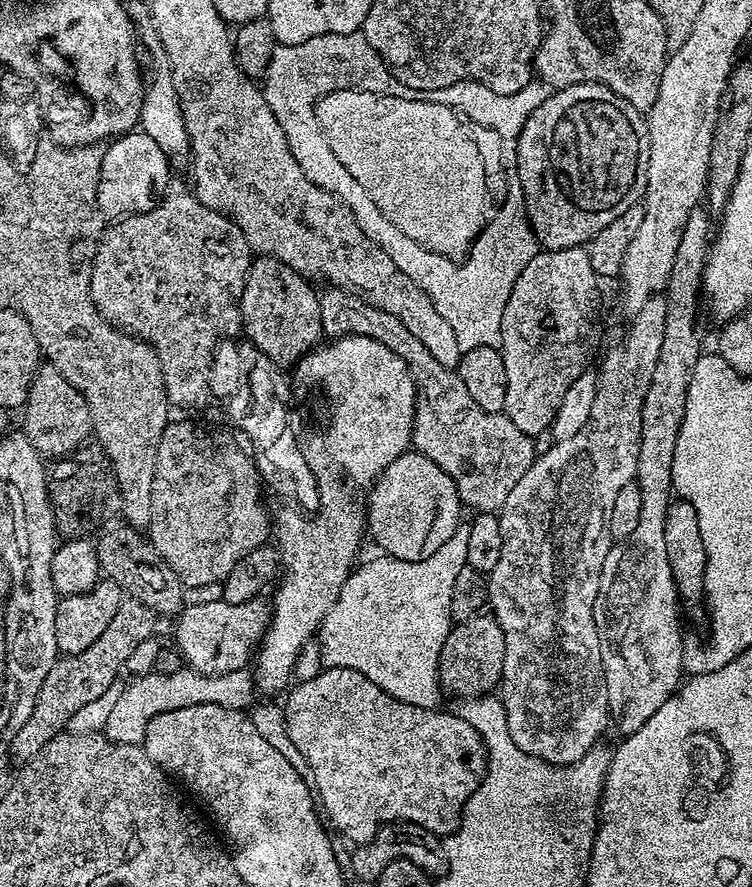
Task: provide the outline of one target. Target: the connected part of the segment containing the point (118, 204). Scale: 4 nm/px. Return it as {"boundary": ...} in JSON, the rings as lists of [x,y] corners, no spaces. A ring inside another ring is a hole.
{"boundary":[[[133,130],[113,139],[104,148],[102,170],[98,178],[96,205],[100,207],[101,217],[123,218],[149,212],[158,196],[156,188],[163,189],[169,183],[168,171],[170,165],[166,154],[162,154],[158,142],[154,142],[150,134]]]}

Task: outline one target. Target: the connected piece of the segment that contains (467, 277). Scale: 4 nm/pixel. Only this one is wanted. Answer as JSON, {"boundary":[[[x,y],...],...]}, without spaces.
{"boundary":[[[363,31],[350,34],[322,34],[301,44],[281,47],[272,61],[266,83],[272,87],[272,93],[269,91],[266,96],[268,105],[283,126],[290,150],[298,166],[302,166],[306,178],[319,188],[334,193],[354,214],[366,238],[370,238],[370,242],[386,250],[394,266],[398,266],[398,270],[402,270],[406,278],[414,281],[430,297],[438,314],[442,314],[450,330],[454,330],[454,338],[460,349],[469,352],[478,346],[499,345],[500,323],[506,320],[506,316],[499,312],[500,278],[499,275],[496,276],[491,262],[499,262],[502,246],[492,243],[486,247],[477,247],[471,253],[472,268],[464,268],[461,274],[444,260],[437,260],[436,256],[428,256],[427,253],[421,252],[416,244],[405,240],[405,235],[397,231],[394,222],[390,222],[390,218],[386,218],[382,210],[378,210],[374,198],[370,198],[370,194],[366,194],[366,190],[358,186],[350,170],[341,168],[338,158],[326,142],[320,123],[316,121],[316,104],[332,92],[355,90],[373,92],[375,96],[392,96],[396,93],[399,81],[388,69],[384,59],[372,49],[370,42],[366,42]]]}

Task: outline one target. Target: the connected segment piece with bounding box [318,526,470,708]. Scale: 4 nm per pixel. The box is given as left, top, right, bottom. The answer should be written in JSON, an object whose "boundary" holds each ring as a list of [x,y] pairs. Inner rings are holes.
{"boundary":[[[461,526],[446,542],[442,542],[442,546],[438,546],[438,550],[434,550],[434,554],[430,554],[430,558],[406,562],[380,554],[377,560],[368,560],[364,565],[361,563],[346,578],[334,606],[330,606],[318,629],[321,665],[324,668],[353,668],[358,670],[358,674],[370,678],[370,682],[377,684],[383,692],[402,702],[436,708],[442,697],[439,655],[454,625],[452,592],[456,588],[458,574],[468,563],[466,546],[469,542],[470,530]]]}

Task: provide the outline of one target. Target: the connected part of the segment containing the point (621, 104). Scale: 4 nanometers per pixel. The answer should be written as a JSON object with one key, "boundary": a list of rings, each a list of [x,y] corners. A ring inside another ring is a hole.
{"boundary":[[[575,84],[553,91],[551,95],[549,100],[542,101],[533,110],[532,117],[529,115],[525,119],[524,128],[520,131],[520,135],[524,137],[524,164],[528,164],[528,176],[536,176],[536,140],[540,140],[540,136],[544,136],[544,120],[560,120],[560,124],[552,124],[552,156],[556,156],[556,160],[560,160],[560,156],[564,156],[564,164],[568,164],[568,160],[580,160],[580,172],[576,172],[576,176],[568,176],[568,172],[564,172],[564,176],[560,176],[560,192],[564,192],[564,184],[576,184],[576,192],[580,192],[580,196],[572,196],[572,200],[576,200],[576,204],[580,204],[580,208],[592,208],[591,217],[599,217],[601,214],[605,214],[604,212],[612,212],[608,214],[627,213],[629,211],[627,208],[635,200],[637,203],[643,197],[644,187],[648,185],[648,126],[641,109],[626,102],[626,98],[614,94],[614,90],[610,90],[605,84]],[[584,164],[588,164],[588,180],[584,180]]]}

